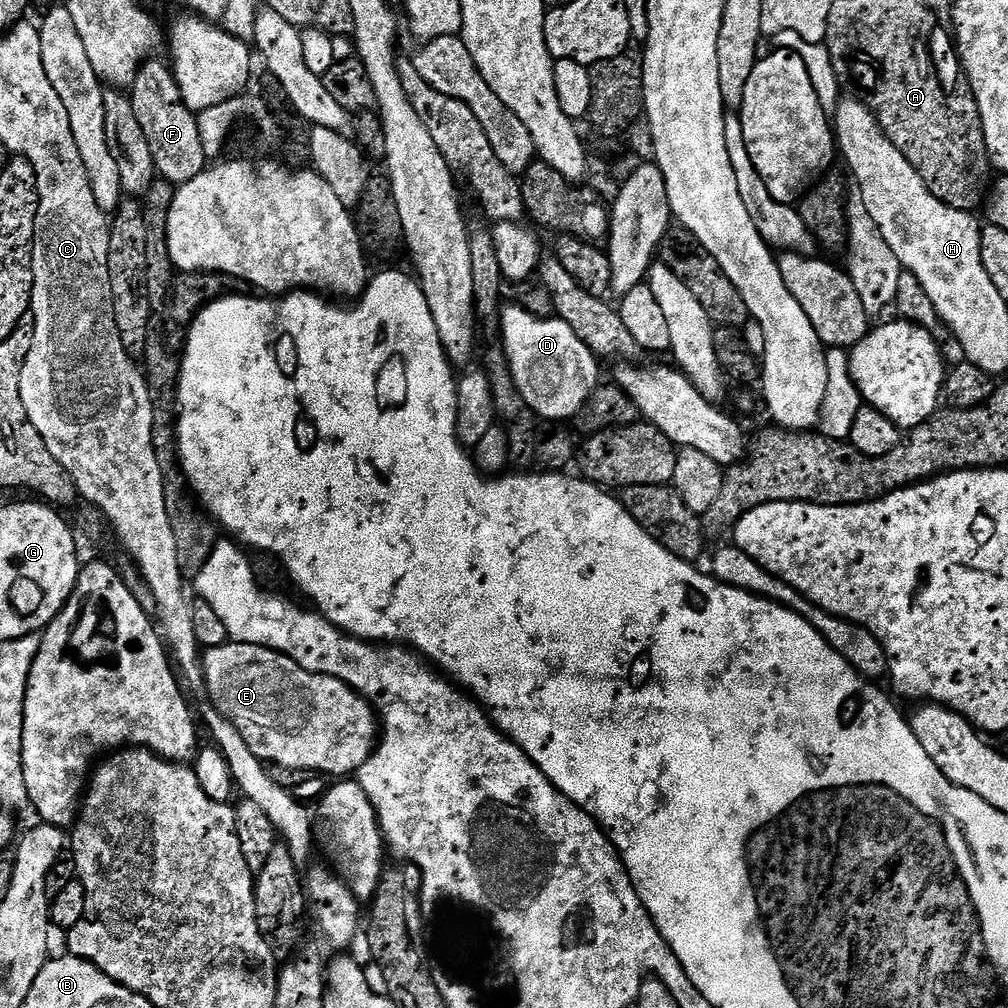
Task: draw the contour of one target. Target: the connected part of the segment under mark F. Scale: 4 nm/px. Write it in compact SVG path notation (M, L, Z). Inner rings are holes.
M160 58L149 59L140 65L140 73L130 85L130 99L134 114L138 114L138 123L142 125L142 134L146 134L146 142L150 142L157 173L169 184L179 186L205 171L206 151L197 113L191 112L181 102L180 88L176 85L171 67L156 59Z

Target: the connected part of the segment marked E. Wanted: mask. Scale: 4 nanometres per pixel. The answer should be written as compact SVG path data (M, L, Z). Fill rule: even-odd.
M235 642L223 644L220 648L207 649L203 653L203 664L205 674L204 688L209 696L207 699L238 729L242 734L242 738L246 738L246 746L250 746L250 750L254 750L257 758L267 762L269 765L281 764L291 768L305 768L306 770L314 770L317 774L327 774L329 777L331 777L330 775L334 776L332 778L344 778L349 775L347 772L352 772L352 774L359 773L360 767L366 762L366 758L372 756L372 749L378 743L377 713L360 693L355 692L349 684L342 682L337 676L314 674L310 670L302 670L302 666L298 666L298 662L286 658L281 652L275 652L269 648L254 646L253 644L238 644Z

